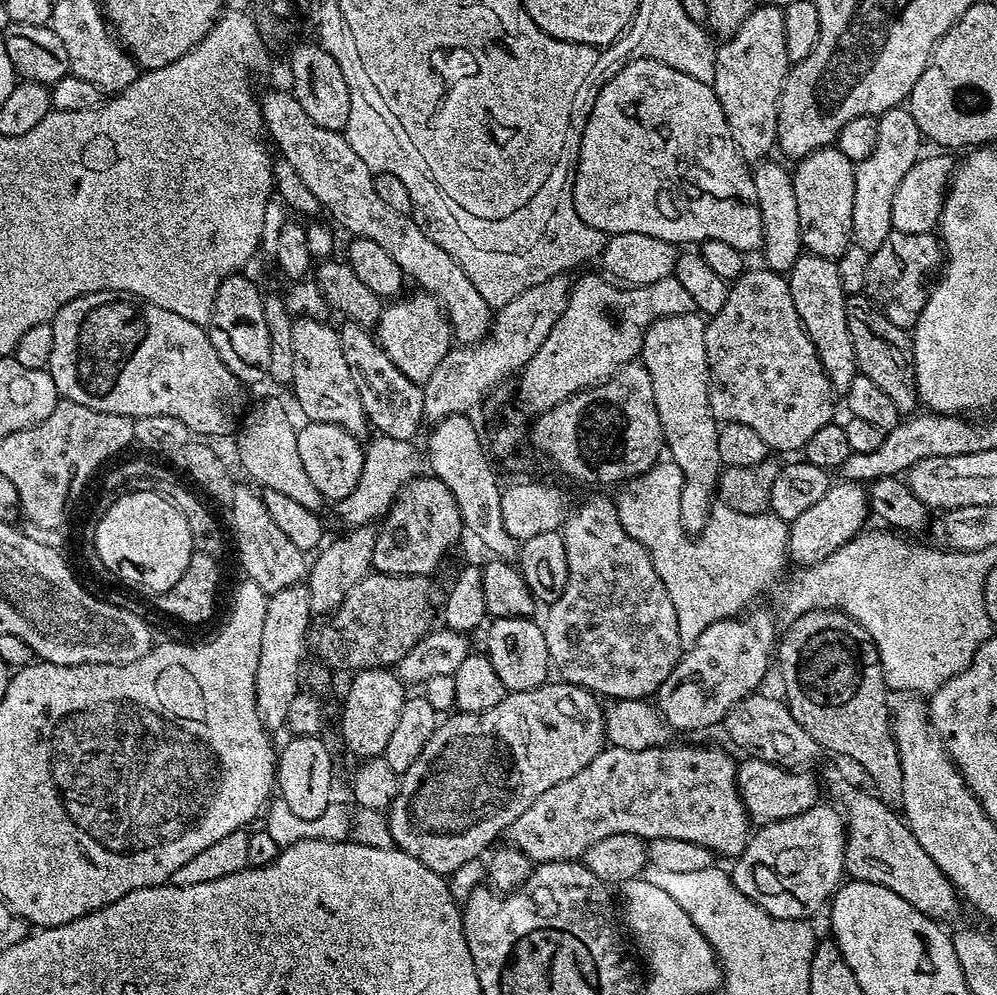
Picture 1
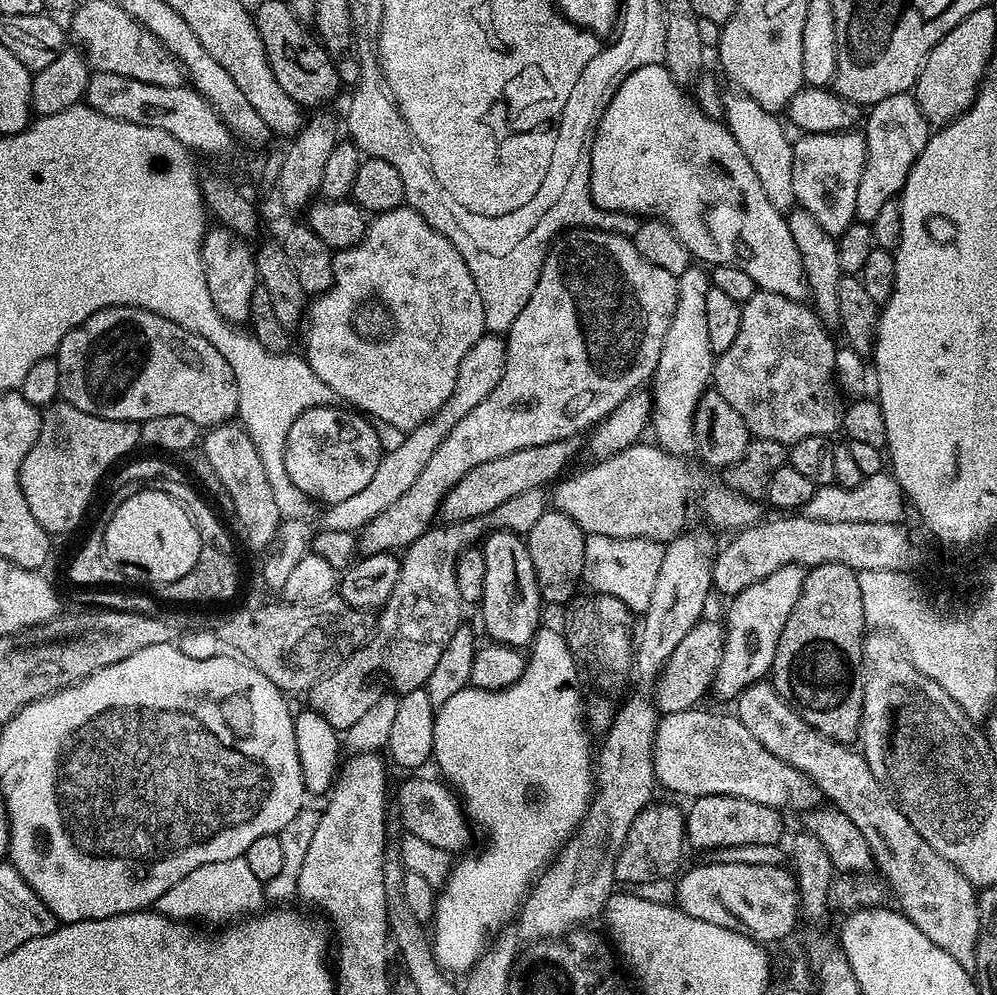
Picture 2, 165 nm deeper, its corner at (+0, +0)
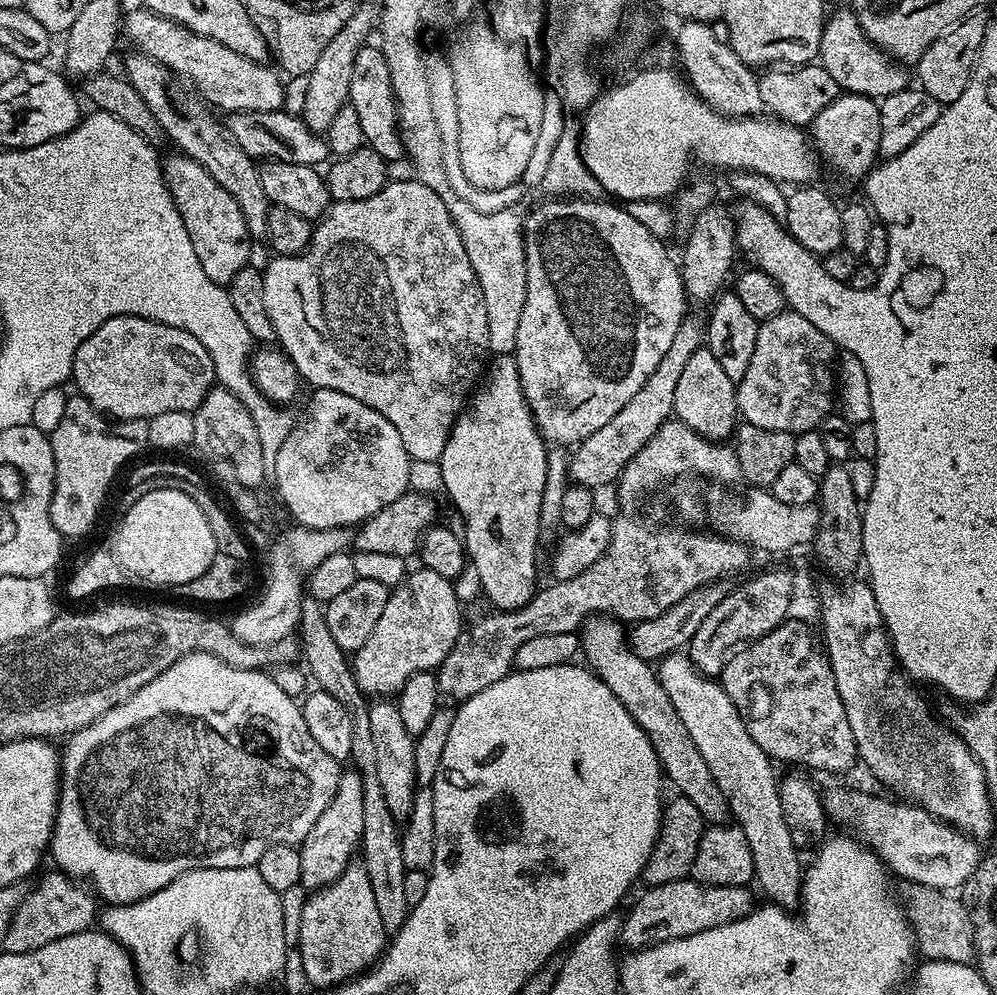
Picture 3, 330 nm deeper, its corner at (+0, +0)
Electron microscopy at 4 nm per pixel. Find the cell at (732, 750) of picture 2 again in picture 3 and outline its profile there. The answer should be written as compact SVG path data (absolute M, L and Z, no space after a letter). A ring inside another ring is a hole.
M832 788L823 793L822 799L825 813L844 827L841 829L871 848L889 873L893 877L901 876L901 881L931 888L960 890L980 865L981 845L951 824L943 824L924 808L895 799L883 800L880 796L855 792L852 788Z

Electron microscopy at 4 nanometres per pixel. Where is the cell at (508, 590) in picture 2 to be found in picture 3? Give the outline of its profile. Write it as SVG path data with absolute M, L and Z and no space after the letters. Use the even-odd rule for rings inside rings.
M493 355L487 361L482 379L452 423L439 463L443 491L464 519L462 539L470 564L477 568L481 590L493 609L509 612L526 606L538 591L536 584L536 543L540 540L540 511L548 488L548 451L524 397L515 355Z

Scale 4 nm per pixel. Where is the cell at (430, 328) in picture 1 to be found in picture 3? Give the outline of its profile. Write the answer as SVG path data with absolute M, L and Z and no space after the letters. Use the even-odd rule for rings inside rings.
M393 179L385 188L378 190L378 194L370 194L370 198L354 202L335 201L313 227L310 242L303 252L295 256L273 255L271 259L262 268L262 299L266 301L266 314L270 314L279 347L294 362L300 372L301 381L308 383L309 380L313 389L338 390L342 394L350 394L350 398L358 398L358 402L370 406L370 410L378 410L378 414L382 414L386 422L395 426L398 438L402 438L402 446L406 446L411 459L422 462L439 461L452 423L460 415L470 393L481 379L490 356L490 326L486 326L486 302L482 286L474 274L474 266L470 266L470 258L466 258L462 234L454 218L450 218L446 202L442 202L442 198L438 198L438 194L434 194L434 190L430 190L430 186L426 186L421 180Z

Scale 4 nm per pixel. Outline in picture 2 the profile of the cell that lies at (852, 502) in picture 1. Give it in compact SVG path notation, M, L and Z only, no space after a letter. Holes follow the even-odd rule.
M787 564L731 597L729 604L732 605L724 624L722 658L710 687L713 693L717 692L728 702L735 701L751 684L761 683L771 673L782 626L786 626L786 618L790 618L790 610L794 610L794 602L798 602L798 594L802 594L805 575L801 565Z

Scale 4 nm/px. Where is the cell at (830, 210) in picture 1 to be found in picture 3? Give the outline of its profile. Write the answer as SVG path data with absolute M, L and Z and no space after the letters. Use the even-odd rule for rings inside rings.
M844 92L834 98L834 102L830 102L830 106L826 106L826 110L822 110L810 125L810 140L821 161L827 167L829 164L838 175L856 182L863 181L877 163L881 134L879 103L873 97L853 92Z

